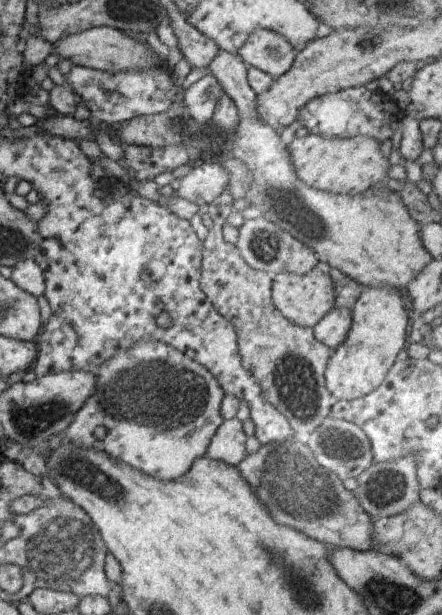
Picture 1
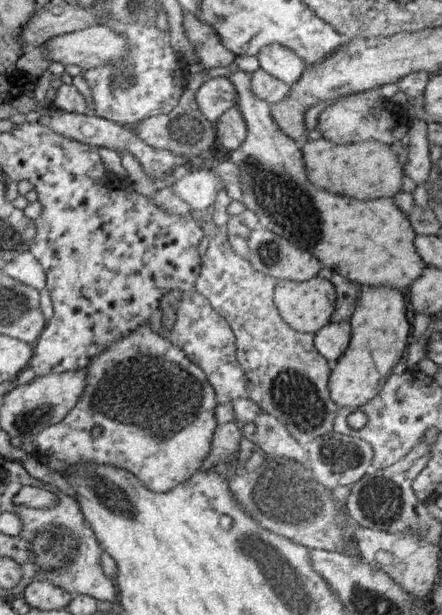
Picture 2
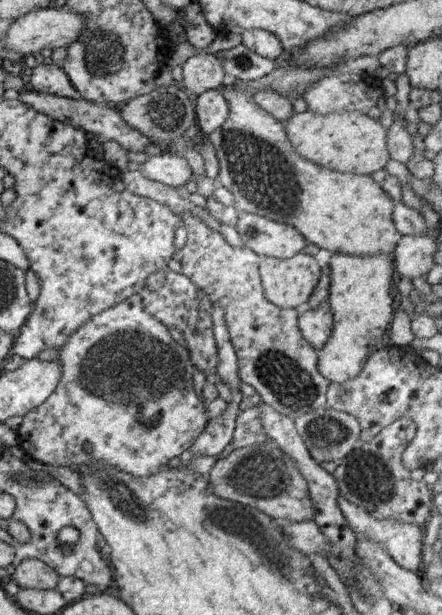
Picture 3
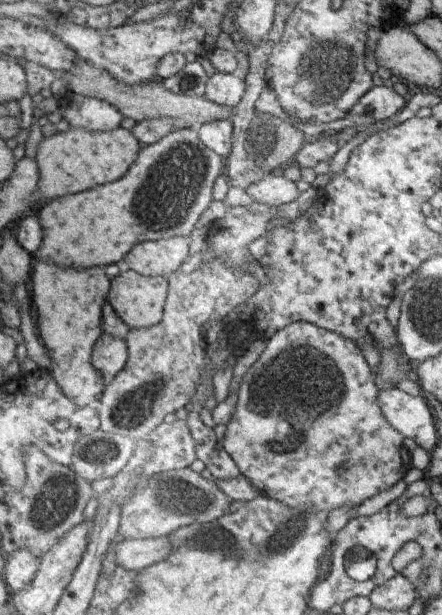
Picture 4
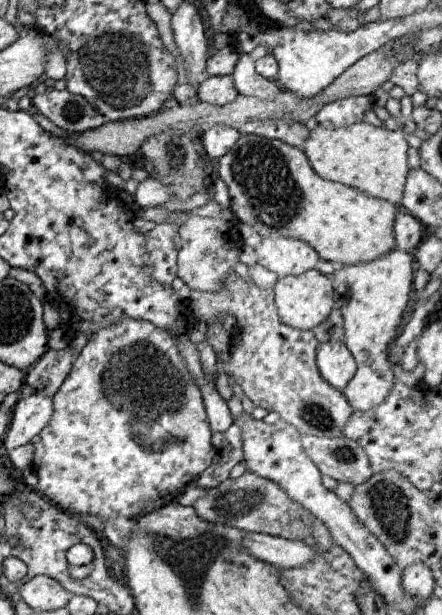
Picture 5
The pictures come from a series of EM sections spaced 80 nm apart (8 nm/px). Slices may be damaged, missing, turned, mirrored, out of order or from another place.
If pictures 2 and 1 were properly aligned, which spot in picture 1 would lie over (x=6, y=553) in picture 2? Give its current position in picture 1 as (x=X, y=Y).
(x=13, y=557)

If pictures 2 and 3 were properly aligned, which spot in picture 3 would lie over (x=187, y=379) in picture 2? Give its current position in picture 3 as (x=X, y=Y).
(x=173, y=357)

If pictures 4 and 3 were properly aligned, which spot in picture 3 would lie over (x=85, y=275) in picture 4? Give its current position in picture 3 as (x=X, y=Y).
(x=343, y=257)

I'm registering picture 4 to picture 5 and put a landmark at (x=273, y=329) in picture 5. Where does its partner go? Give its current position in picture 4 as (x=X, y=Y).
(x=168, y=329)

